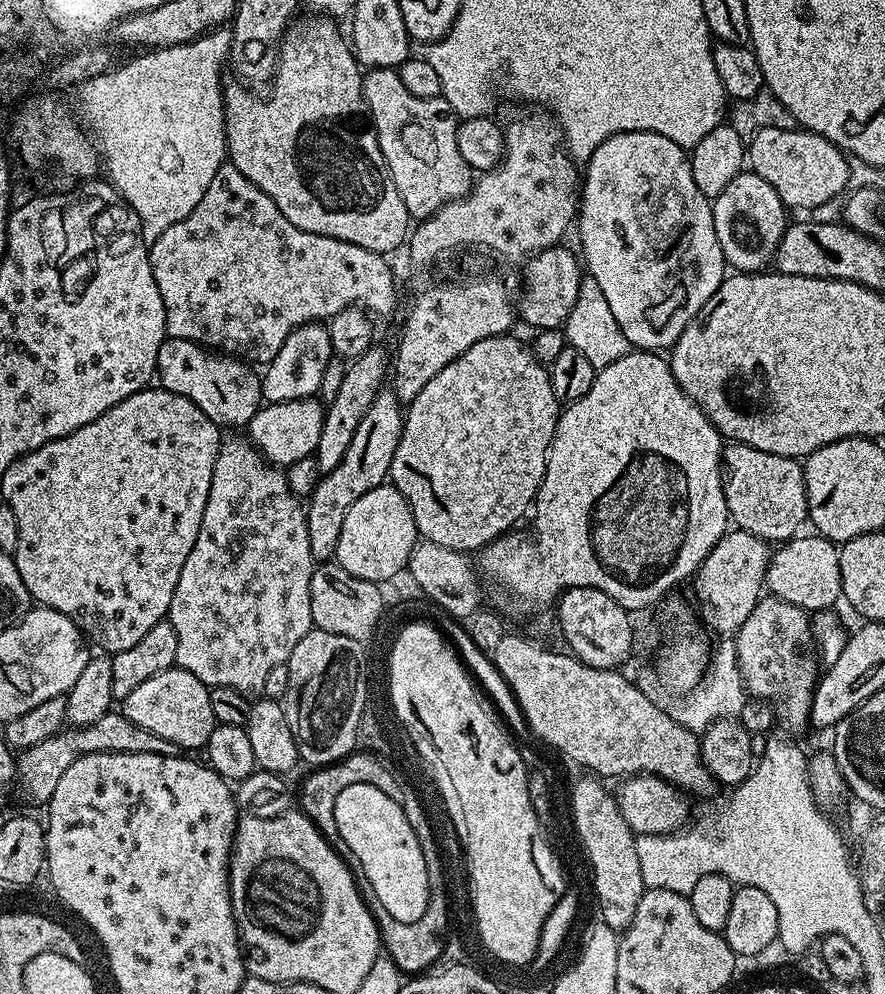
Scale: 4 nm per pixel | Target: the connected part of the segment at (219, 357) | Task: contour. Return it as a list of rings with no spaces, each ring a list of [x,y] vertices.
[[[165,338],[162,346],[158,346],[156,376],[159,387],[182,398],[190,398],[190,402],[194,402],[206,418],[225,429],[236,428],[239,424],[240,427],[247,426],[261,408],[264,385],[255,370],[255,367],[237,357],[209,350],[202,344],[182,338]]]

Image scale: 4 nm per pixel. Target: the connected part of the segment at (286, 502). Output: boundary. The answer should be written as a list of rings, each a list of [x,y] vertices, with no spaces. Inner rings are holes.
[[[247,438],[241,440],[225,439],[218,450],[218,458],[214,462],[214,474],[210,478],[210,494],[206,498],[206,510],[202,514],[202,526],[198,526],[198,538],[194,538],[194,550],[186,557],[186,566],[182,566],[182,574],[178,577],[178,586],[174,586],[174,598],[170,598],[170,610],[167,619],[174,626],[174,634],[178,634],[178,654],[176,664],[182,670],[194,674],[209,689],[233,688],[245,694],[263,689],[266,677],[274,666],[287,664],[290,654],[294,654],[294,646],[306,638],[314,625],[310,614],[310,578],[314,561],[310,554],[310,534],[306,530],[308,517],[301,497],[290,490],[284,472],[275,464],[269,464]]]

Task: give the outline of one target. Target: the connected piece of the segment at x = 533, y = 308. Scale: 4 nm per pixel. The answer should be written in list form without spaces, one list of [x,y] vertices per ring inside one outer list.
[[[557,246],[537,252],[527,257],[524,268],[524,285],[518,292],[518,316],[532,327],[563,329],[570,310],[574,310],[574,301],[578,298],[578,286],[582,275],[582,260],[575,251]]]

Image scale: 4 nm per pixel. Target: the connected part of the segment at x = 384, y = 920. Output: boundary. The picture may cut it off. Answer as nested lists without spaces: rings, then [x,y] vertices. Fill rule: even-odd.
[[[327,766],[317,767],[304,781],[300,784],[300,796],[298,792],[298,808],[303,812],[309,820],[315,824],[316,828],[324,835],[325,840],[336,840],[336,845],[332,847],[339,855],[340,861],[348,868],[348,873],[355,880],[357,888],[360,890],[360,896],[364,900],[364,904],[368,907],[368,911],[372,913],[376,919],[376,926],[380,930],[380,936],[388,936],[385,944],[392,944],[392,948],[388,952],[396,952],[396,957],[392,960],[395,962],[397,969],[401,973],[420,974],[420,964],[424,964],[431,969],[437,961],[441,959],[444,950],[446,937],[450,932],[450,924],[432,924],[432,936],[428,936],[428,924],[420,924],[414,922],[407,924],[406,922],[398,922],[398,918],[390,918],[390,914],[386,911],[386,906],[382,906],[382,902],[378,902],[378,894],[374,894],[374,886],[370,886],[370,878],[366,878],[366,874],[362,870],[362,862],[358,862],[354,858],[354,850],[344,848],[344,844],[340,844],[338,834],[338,826],[334,822],[334,802],[338,798],[338,794],[342,794],[342,786],[345,784],[334,784],[332,774],[334,770],[328,769]],[[428,948],[432,948],[432,952],[428,952]]]

